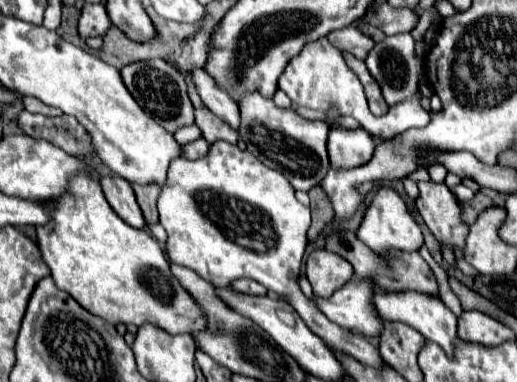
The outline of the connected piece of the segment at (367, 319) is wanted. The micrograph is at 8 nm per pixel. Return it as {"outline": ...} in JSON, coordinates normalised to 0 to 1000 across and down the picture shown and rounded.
{"outline":[[[673,736],[634,783],[607,777],[607,798],[646,846],[677,866],[696,866],[704,877],[731,877],[739,866],[739,840],[720,819],[720,736]]]}

